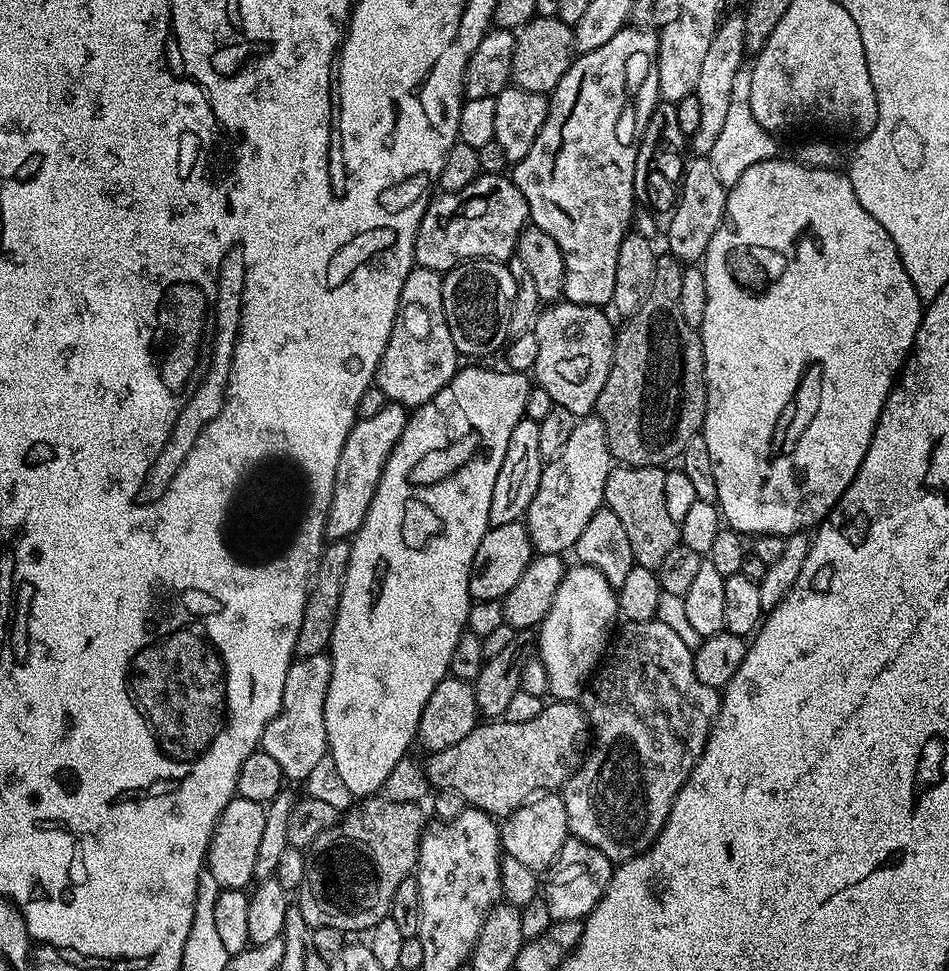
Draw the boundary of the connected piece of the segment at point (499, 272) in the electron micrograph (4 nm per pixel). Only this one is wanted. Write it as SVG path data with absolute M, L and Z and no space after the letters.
M466 260L462 264L455 264L450 271L443 273L443 277L442 306L446 322L450 326L450 338L454 338L457 353L461 357L488 356L496 351L499 353L510 339L508 327L516 297L514 274L510 274L507 263L499 260Z

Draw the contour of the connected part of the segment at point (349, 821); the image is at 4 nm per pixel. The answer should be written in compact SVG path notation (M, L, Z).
M377 794L361 799L359 803L352 806L343 813L342 818L337 819L334 826L324 829L318 834L318 838L314 838L314 842L308 845L306 855L304 857L304 877L298 889L298 907L302 918L306 918L308 927L311 929L321 928L322 926L334 926L343 930L345 933L361 932L367 933L374 925L383 920L389 919L392 911L392 899L394 898L394 890L398 888L399 883L409 879L415 873L416 859L418 858L418 850L420 849L420 837L424 835L426 821L424 821L423 807L420 804L407 804L406 802L390 802L385 800L383 795Z

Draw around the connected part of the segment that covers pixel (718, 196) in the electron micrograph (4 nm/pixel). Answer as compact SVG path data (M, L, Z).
M693 155L684 165L684 178L678 188L676 206L667 217L667 251L688 266L703 261L710 246L710 238L714 238L718 226L724 221L727 201L727 191L718 178L711 159L708 156Z

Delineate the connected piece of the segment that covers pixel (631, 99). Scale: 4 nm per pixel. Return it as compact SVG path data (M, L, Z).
M625 26L610 42L598 46L598 50L590 50L577 55L572 64L562 74L562 82L550 94L548 101L548 113L542 130L538 130L538 138L534 138L534 146L530 146L530 154L519 160L511 169L512 181L522 190L522 194L528 203L528 215L531 223L537 228L546 230L554 242L558 242L558 250L562 250L564 259L564 295L563 299L570 303L590 304L597 306L608 306L612 303L614 294L614 273L618 270L618 248L622 246L625 236L628 235L632 224L632 211L638 208L636 191L634 190L634 166L638 145L640 145L640 134L648 115L658 103L658 74L656 73L656 55L658 54L659 35L651 27Z

